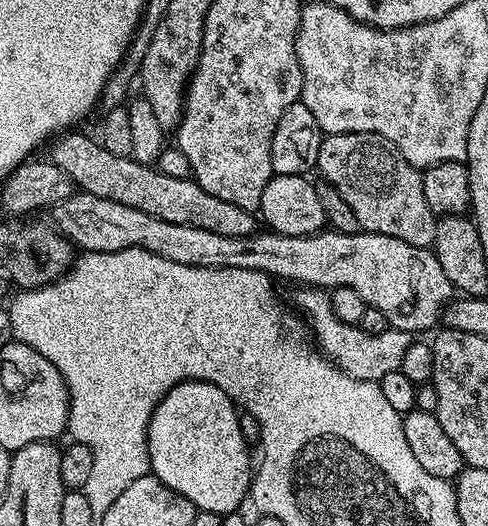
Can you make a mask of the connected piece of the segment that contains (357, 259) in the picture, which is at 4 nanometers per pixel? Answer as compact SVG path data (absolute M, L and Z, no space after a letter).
M77 189L71 197L57 203L51 209L51 219L58 231L82 252L98 251L111 253L122 251L128 247L141 247L150 256L167 261L175 261L179 265L192 267L235 267L266 271L278 280L291 279L296 285L332 289L339 286L350 286L359 293L366 307L379 309L383 317L387 317L390 328L394 331L418 333L428 327L440 324L443 312L454 298L454 287L447 279L443 268L439 265L434 253L427 247L413 247L407 241L399 241L395 237L387 237L379 233L359 230L353 235L339 233L332 229L316 231L314 235L291 237L280 235L268 229L258 230L247 237L223 237L223 233L210 233L207 229L195 229L195 225L174 225L171 221L159 221L159 217L151 217L151 213L143 213L143 209L131 209L131 205L119 205L119 201L111 201L107 197L95 197L91 193Z

